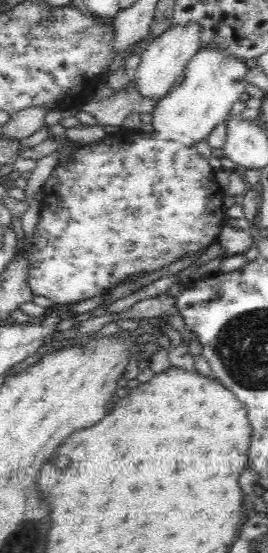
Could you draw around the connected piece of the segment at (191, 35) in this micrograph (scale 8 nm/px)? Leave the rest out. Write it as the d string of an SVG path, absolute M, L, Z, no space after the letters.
M186 22L186 24L172 24L158 36L154 36L143 50L135 73L131 73L134 85L138 93L146 100L160 101L164 99L174 88L179 76L183 76L185 67L189 64L190 58L196 54L201 44L201 32L203 28L197 22Z

